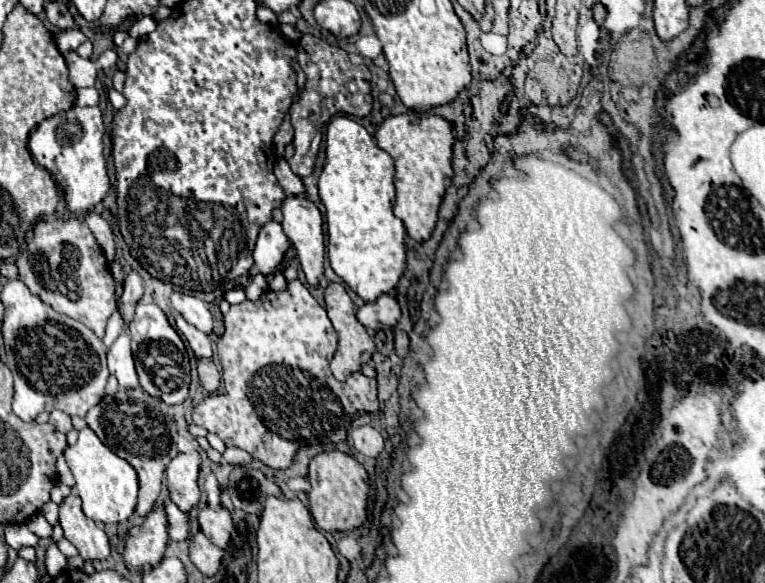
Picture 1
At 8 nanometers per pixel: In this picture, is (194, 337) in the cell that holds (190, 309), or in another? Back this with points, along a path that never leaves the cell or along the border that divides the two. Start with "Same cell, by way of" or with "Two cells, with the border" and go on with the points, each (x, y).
Two cells, with the border (173, 310), (179, 312), (180, 316), (184, 317), (184, 320), (194, 325), (199, 331), (211, 335)

